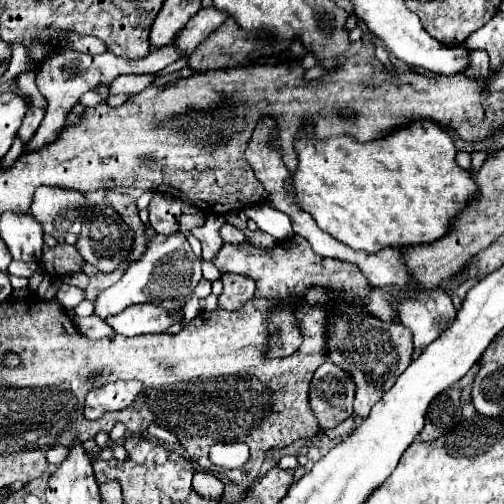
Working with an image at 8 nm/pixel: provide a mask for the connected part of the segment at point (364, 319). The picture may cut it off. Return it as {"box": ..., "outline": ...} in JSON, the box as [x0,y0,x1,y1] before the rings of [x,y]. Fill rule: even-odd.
{"box":[327,301,411,417],"outline":[[[337,301],[337,311],[333,311],[331,317],[333,321],[327,321],[327,357],[355,379],[355,413],[359,417],[367,417],[371,407],[381,399],[383,391],[389,391],[389,387],[395,385],[395,379],[411,363],[411,331],[395,321],[383,323],[363,305],[347,305],[343,301]]]}

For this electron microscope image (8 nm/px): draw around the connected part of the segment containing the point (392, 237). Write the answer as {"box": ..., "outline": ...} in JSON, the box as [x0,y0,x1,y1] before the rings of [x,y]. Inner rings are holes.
{"box":[287,121,479,253],"outline":[[[419,121],[405,131],[399,129],[371,143],[359,143],[345,135],[321,141],[315,139],[309,129],[303,129],[295,139],[295,149],[299,151],[299,167],[287,181],[287,189],[295,191],[299,207],[307,211],[323,231],[355,251],[375,253],[387,247],[403,249],[419,243],[433,243],[451,231],[453,221],[471,201],[479,199],[473,173],[457,165],[453,139],[435,123]]]}

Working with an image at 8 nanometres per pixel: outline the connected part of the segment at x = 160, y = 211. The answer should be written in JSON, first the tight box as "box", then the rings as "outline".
{"box":[149,193,181,235],"outline":[[[155,193],[149,203],[149,221],[155,233],[173,235],[179,231],[181,219],[181,199],[175,199],[167,193]]]}

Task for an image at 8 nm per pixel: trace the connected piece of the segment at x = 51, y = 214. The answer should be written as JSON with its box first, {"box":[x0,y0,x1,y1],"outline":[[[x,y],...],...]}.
{"box":[29,187,87,241],"outline":[[[39,187],[35,191],[29,215],[43,227],[45,235],[67,241],[79,235],[87,199],[79,191],[65,191],[59,187]]]}

